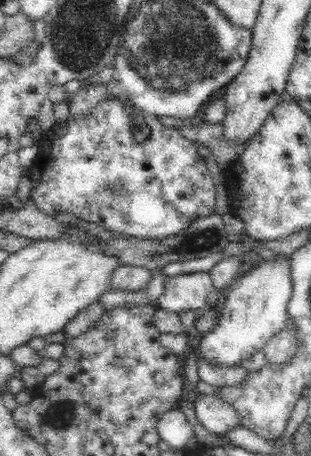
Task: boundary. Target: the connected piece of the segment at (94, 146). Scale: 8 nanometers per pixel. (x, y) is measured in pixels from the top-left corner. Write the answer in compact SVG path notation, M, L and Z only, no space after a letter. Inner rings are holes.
M119 95L103 97L98 101L97 106L95 106L89 114L79 115L78 117L69 115L67 120L63 120L63 122L57 121L53 124L51 130L42 136L39 154L31 166L31 190L28 196L41 214L50 216L51 218L61 216L61 214L69 214L69 216L75 216L75 218L79 218L79 220L95 222L95 224L99 224L103 230L113 232L113 234L125 234L125 236L135 238L154 239L165 238L166 236L175 234L182 228L187 228L196 218L209 216L215 212L215 185L213 185L213 180L207 170L205 158L199 155L197 147L195 147L195 142L185 138L185 135L181 134L181 128L161 125L157 115L151 112L144 112L144 110L138 108L138 106L130 104L127 99L121 99ZM136 116L144 118L145 124L147 124L151 130L151 134L149 134L147 140L142 142L138 142L134 139L130 129L130 124L135 120Z

